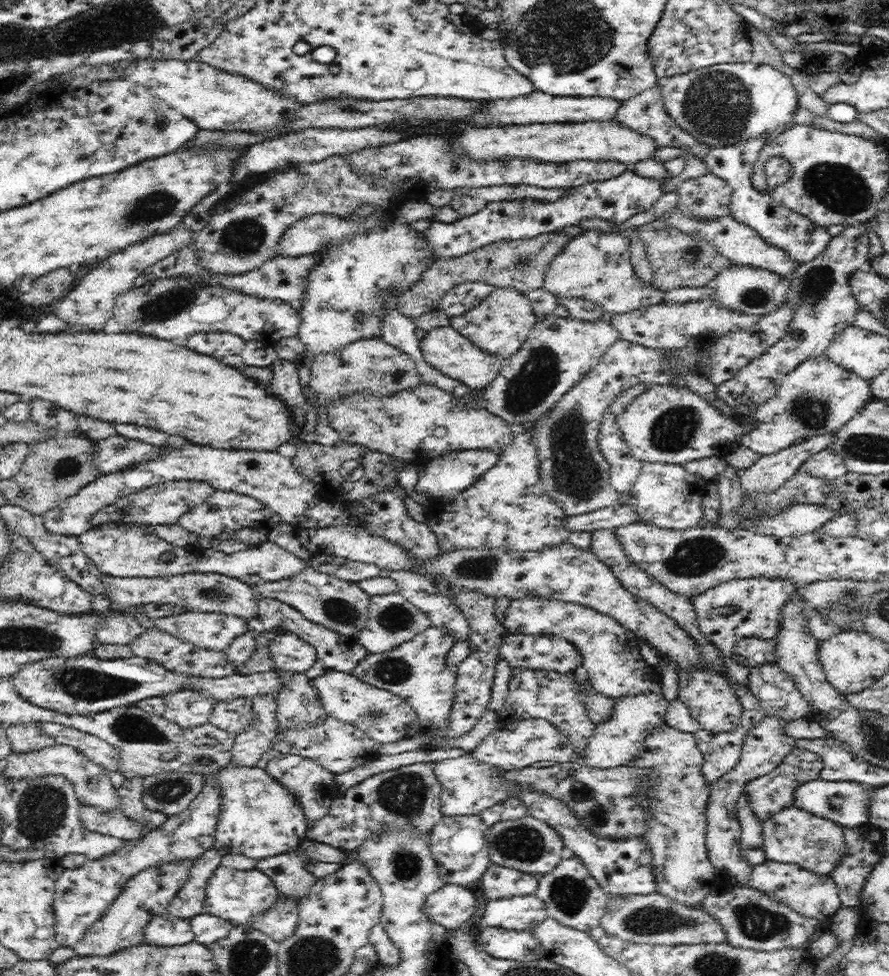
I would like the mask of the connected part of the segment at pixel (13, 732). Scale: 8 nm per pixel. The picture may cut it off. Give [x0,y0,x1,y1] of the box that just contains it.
[4,722,55,751]

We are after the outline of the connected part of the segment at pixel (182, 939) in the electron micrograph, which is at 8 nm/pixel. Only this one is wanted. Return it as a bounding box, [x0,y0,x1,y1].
[145,912,195,946]

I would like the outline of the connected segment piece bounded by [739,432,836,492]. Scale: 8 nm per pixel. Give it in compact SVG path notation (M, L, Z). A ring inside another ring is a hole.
M836 432L819 434L800 441L789 449L763 456L750 468L739 469L743 490L747 492L776 490L776 487L786 478L790 478L811 456L832 446L835 438Z

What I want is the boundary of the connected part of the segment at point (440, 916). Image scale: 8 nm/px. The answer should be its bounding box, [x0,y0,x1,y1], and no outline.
[425,884,476,929]

